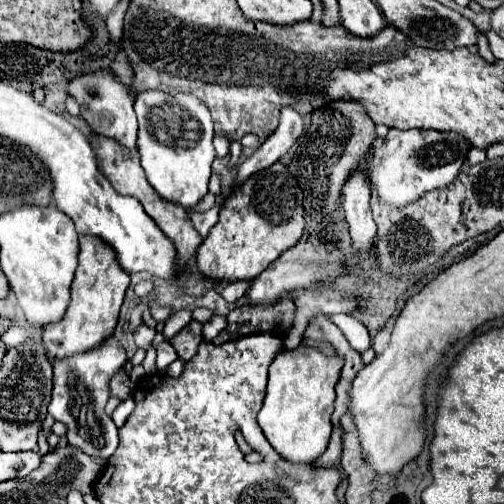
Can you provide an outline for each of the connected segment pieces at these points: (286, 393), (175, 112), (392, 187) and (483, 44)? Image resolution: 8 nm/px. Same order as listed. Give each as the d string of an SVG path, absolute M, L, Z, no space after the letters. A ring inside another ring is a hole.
M299 345L293 351L281 351L269 367L269 385L263 407L259 411L259 425L271 447L289 463L311 465L319 459L331 439L333 425L329 421L335 401L335 383L343 359L339 355L327 357L319 349Z
M145 91L135 97L135 113L139 119L139 155L149 185L165 201L185 209L195 207L207 193L211 177L213 119L209 109L193 95L169 95L161 91Z
M389 129L387 137L383 139L383 145L377 145L373 149L369 177L381 203L405 207L417 201L427 191L447 187L459 175L467 151L469 145L465 145L465 141L461 141L461 137L453 133L423 129Z
M481 32L478 33L477 45L479 48L478 52L479 52L479 55L481 55L481 57L483 57L484 59L487 59L487 61L489 61L490 63L493 63L493 61L496 60L490 50L490 46L489 46L487 37Z

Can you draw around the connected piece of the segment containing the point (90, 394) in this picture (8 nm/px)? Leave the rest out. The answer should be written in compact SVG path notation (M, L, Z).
M109 337L101 349L95 349L93 353L81 353L69 361L61 361L61 365L55 365L55 385L49 415L53 415L55 421L69 425L69 443L87 455L109 457L117 449L117 427L105 415L105 403L109 399L109 381L125 361L125 349L115 337Z

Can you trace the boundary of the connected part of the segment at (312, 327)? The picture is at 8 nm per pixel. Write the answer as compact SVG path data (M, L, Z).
M321 315L313 317L313 321L309 321L303 337L305 339L327 339L333 345L337 345L337 351L343 349L345 345L349 345L347 339L345 339L345 335L339 331L339 327L335 327L331 323L331 319L327 315L325 317L321 317Z

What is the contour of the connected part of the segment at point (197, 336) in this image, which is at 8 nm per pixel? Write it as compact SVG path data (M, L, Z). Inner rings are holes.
M191 321L187 327L183 327L173 339L169 339L171 345L177 349L179 359L191 359L197 353L199 343L203 341L201 337L201 323Z

